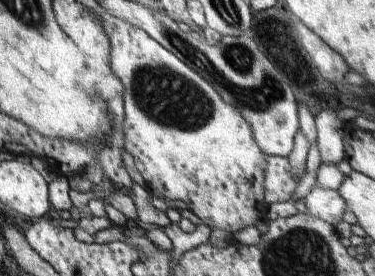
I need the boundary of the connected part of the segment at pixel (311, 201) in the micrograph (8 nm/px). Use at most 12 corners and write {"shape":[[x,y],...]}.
{"shape":[[317,183],[299,205],[330,225],[347,210],[338,191]]}

